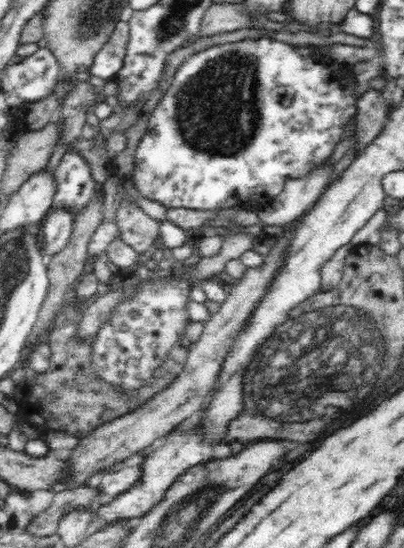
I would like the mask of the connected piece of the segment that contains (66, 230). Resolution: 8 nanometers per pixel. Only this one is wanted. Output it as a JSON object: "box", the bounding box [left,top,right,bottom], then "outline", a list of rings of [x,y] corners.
{"box":[41,211,74,260],"outline":[[[53,211],[44,222],[41,243],[48,260],[64,249],[73,232],[74,220],[69,211]]]}

